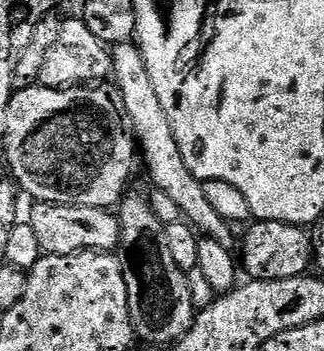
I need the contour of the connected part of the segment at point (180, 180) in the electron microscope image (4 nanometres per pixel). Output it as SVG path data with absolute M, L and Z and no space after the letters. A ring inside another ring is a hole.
M136 42L116 44L112 48L113 73L112 82L121 95L121 106L125 108L125 117L131 134L139 148L139 159L145 162L145 171L156 190L162 191L179 205L182 216L202 236L214 239L226 245L232 244L234 228L213 206L207 202L203 194L203 182L194 177L191 169L187 169L187 161L183 161L183 153L179 153L179 145L175 141L175 133L171 133L171 121L167 121L167 113L163 113L163 105L159 105L159 96L155 93L155 85L151 85L151 73L147 73L147 65L141 56L141 48Z

